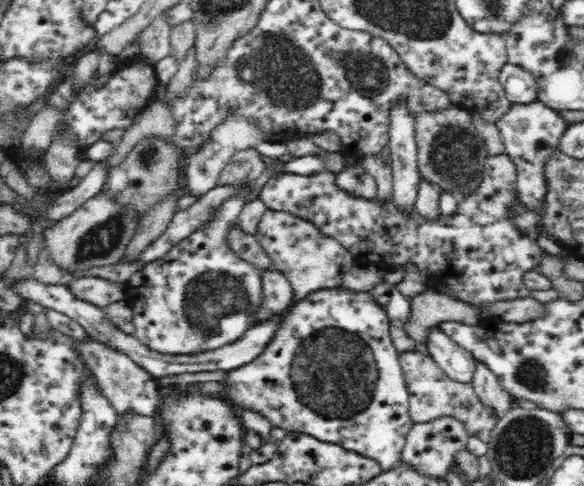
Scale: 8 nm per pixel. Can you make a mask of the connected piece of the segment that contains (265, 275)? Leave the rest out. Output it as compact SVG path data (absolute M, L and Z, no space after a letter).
M277 270L262 271L264 298L260 308L254 313L256 319L265 322L271 315L279 314L291 306L294 293L290 281Z

